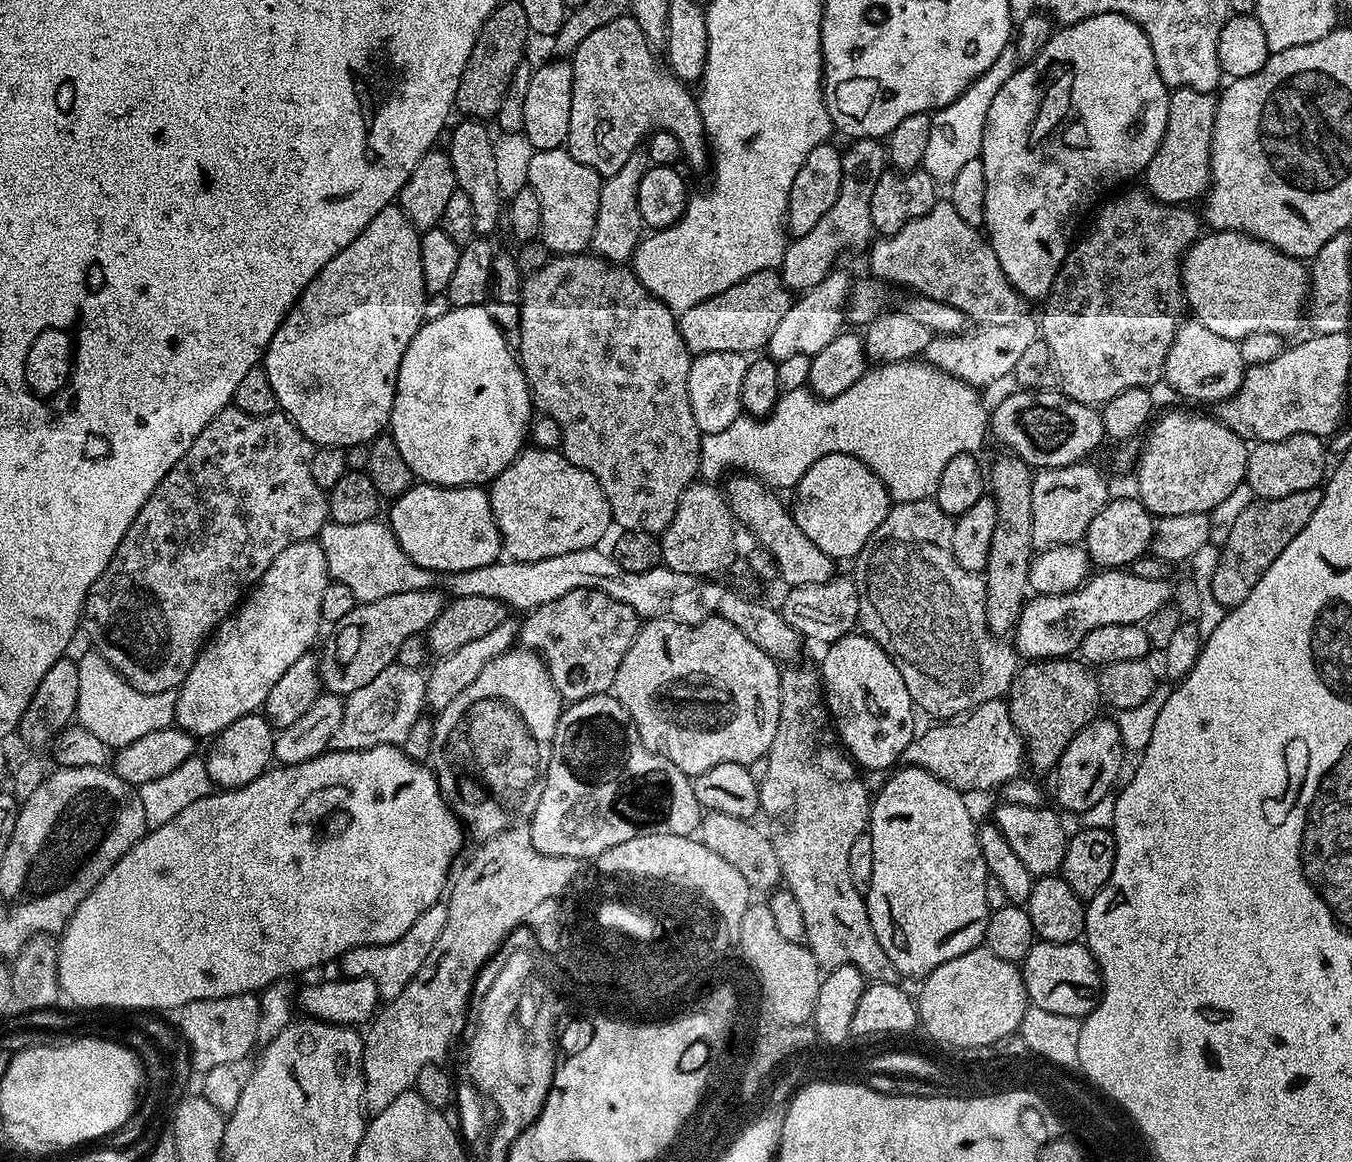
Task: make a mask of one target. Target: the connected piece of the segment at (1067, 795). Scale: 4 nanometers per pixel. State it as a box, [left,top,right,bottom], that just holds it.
[1054,718,1126,814]

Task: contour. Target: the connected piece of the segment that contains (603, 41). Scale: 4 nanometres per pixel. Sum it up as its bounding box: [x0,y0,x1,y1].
[566,14,710,178]

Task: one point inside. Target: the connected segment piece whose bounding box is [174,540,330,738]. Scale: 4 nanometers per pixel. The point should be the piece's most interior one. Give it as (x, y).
(252, 648)

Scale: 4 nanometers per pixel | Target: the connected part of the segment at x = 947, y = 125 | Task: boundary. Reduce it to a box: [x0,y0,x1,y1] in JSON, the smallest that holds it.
[922,47,1017,181]

